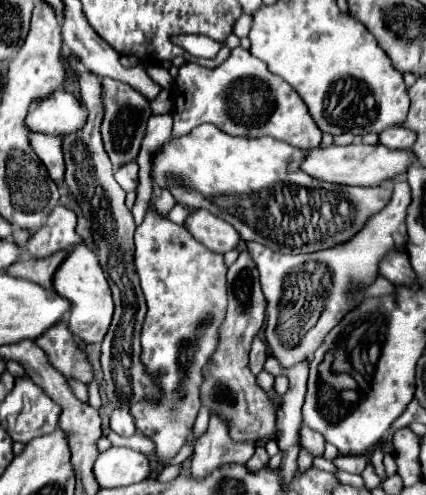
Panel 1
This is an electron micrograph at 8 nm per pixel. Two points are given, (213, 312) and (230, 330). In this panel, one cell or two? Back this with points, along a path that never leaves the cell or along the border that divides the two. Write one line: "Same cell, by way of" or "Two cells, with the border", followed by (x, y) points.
Two cells, with the border (201, 404), (202, 370), (210, 359), (211, 353), (214, 353), (214, 350), (217, 348), (218, 330), (225, 318), (225, 309), (228, 303), (228, 267)

